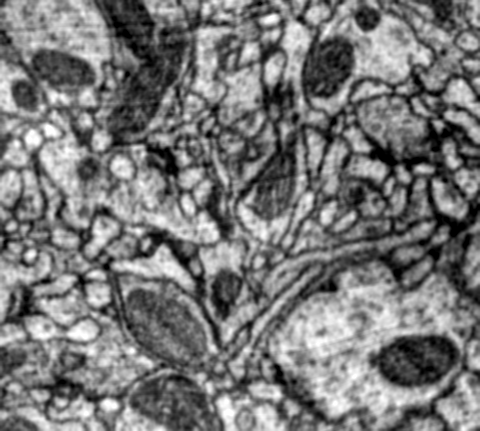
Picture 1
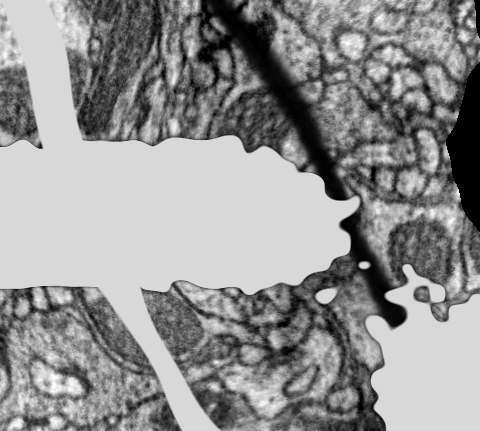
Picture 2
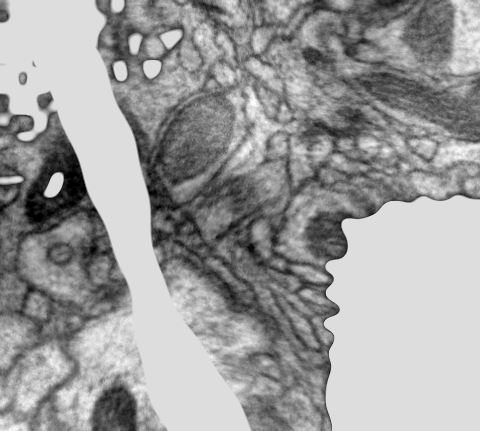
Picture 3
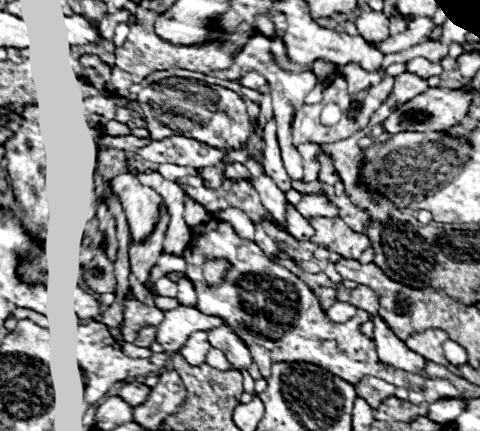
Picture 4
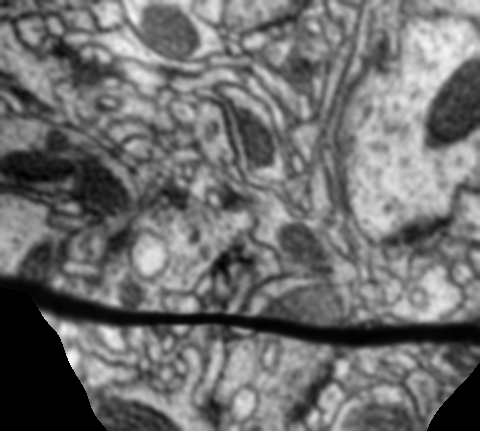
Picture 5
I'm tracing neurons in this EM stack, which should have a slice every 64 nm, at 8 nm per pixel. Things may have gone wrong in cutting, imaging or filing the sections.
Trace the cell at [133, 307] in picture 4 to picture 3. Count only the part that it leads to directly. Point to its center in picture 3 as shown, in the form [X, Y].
[303, 331]

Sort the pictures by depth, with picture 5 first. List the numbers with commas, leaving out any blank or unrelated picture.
5, 1, 3, 2, 4

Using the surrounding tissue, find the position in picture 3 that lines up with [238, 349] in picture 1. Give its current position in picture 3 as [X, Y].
[172, 221]

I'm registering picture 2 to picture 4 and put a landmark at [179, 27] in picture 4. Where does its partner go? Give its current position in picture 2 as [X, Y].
[74, 377]

